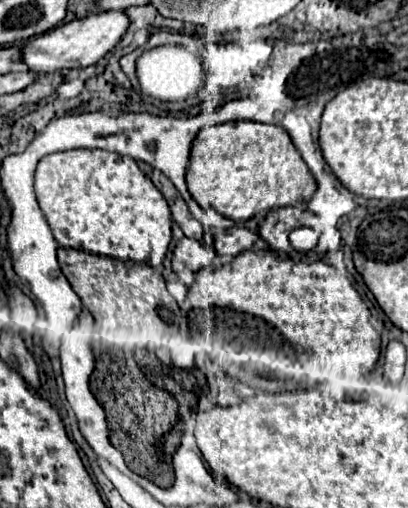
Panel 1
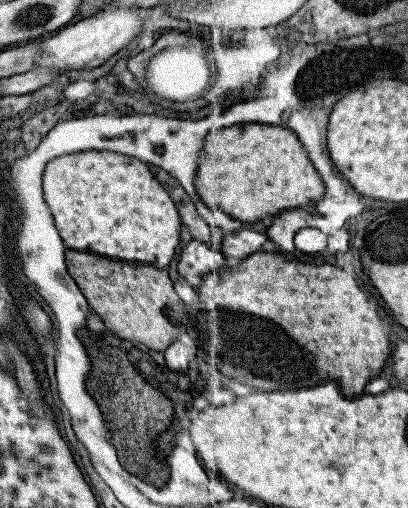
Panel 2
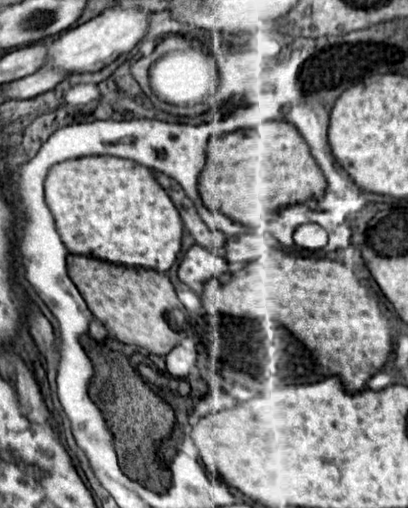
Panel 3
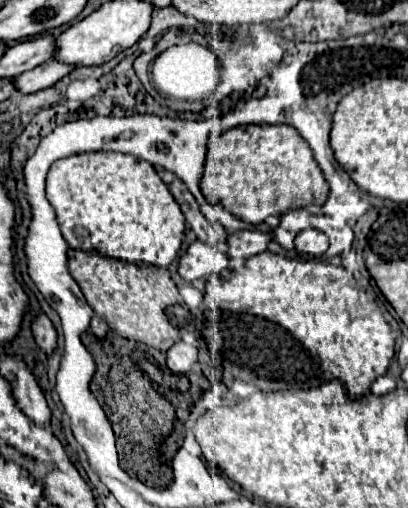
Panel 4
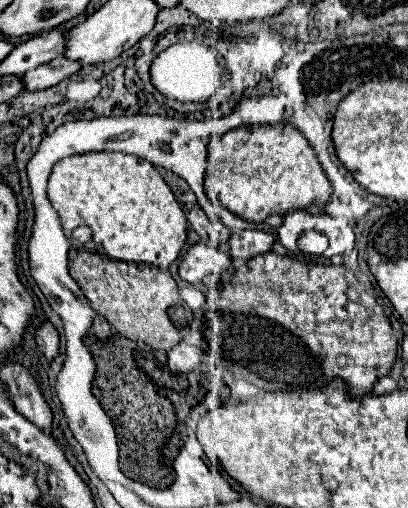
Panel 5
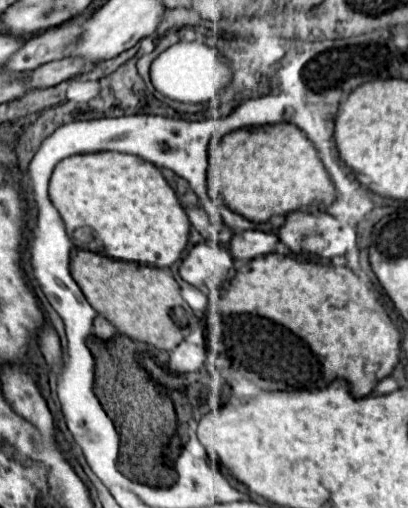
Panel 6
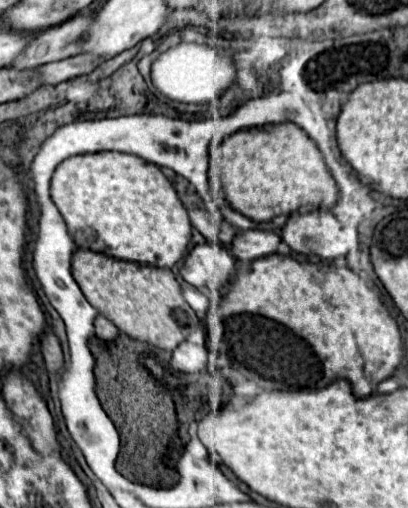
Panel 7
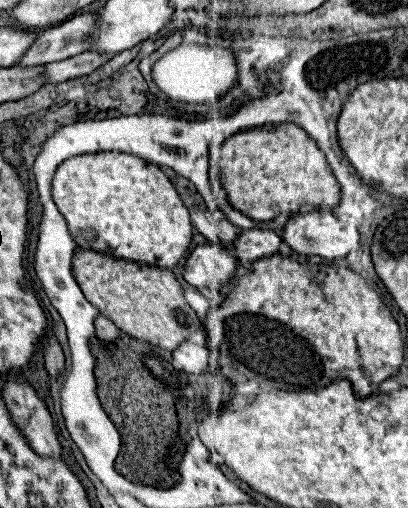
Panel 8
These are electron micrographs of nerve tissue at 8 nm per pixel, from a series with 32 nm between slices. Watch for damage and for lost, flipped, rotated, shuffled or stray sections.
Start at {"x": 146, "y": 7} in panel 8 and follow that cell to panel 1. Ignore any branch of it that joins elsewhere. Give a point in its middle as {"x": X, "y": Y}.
{"x": 81, "y": 44}

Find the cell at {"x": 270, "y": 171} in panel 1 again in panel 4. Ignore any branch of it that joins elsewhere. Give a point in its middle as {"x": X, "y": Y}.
{"x": 253, "y": 172}

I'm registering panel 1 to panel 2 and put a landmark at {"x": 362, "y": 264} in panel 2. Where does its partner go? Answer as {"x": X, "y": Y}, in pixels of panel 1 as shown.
{"x": 356, "y": 262}

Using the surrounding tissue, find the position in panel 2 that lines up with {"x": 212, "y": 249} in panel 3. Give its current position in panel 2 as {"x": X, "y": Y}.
{"x": 212, "y": 244}

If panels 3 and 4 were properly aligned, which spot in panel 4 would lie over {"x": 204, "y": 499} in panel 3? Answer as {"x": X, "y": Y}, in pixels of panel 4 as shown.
{"x": 204, "y": 494}

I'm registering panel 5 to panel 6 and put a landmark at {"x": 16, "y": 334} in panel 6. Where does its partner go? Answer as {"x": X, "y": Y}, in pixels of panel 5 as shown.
{"x": 16, "y": 334}

